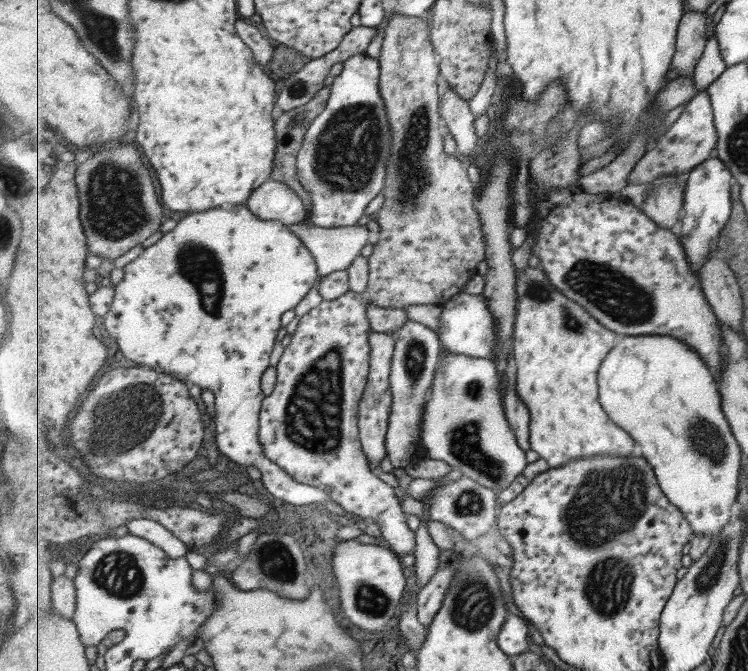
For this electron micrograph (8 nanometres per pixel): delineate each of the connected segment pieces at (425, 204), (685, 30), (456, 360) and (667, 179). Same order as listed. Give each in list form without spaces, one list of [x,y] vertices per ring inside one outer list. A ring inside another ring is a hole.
[[[397,13],[389,19],[379,56],[382,67],[380,88],[386,100],[395,146],[393,158],[387,166],[387,186],[383,190],[386,202],[376,214],[380,240],[368,257],[370,279],[366,294],[373,304],[382,308],[403,310],[409,305],[444,306],[463,292],[467,282],[477,273],[479,263],[486,260],[486,233],[477,208],[478,186],[471,182],[463,162],[447,162],[453,156],[445,152],[443,146],[445,134],[441,134],[442,113],[439,106],[439,100],[442,100],[439,96],[439,76],[442,72],[439,56],[429,37],[429,17]]]
[[[687,11],[677,31],[677,45],[674,68],[678,76],[693,77],[695,67],[703,56],[709,36],[707,14],[701,11]]]
[[[447,349],[439,360],[439,368],[435,372],[433,390],[426,403],[424,423],[422,424],[422,444],[427,456],[433,460],[443,460],[451,468],[459,470],[463,475],[477,480],[487,488],[495,488],[495,492],[507,490],[517,476],[527,468],[527,454],[507,419],[503,394],[499,388],[503,386],[503,375],[497,370],[497,364],[489,358],[473,358],[455,354]]]
[[[676,174],[658,178],[653,184],[654,190],[652,191],[650,198],[646,201],[643,212],[647,217],[651,217],[651,220],[654,220],[659,225],[676,230],[684,213],[684,185],[679,184]]]

